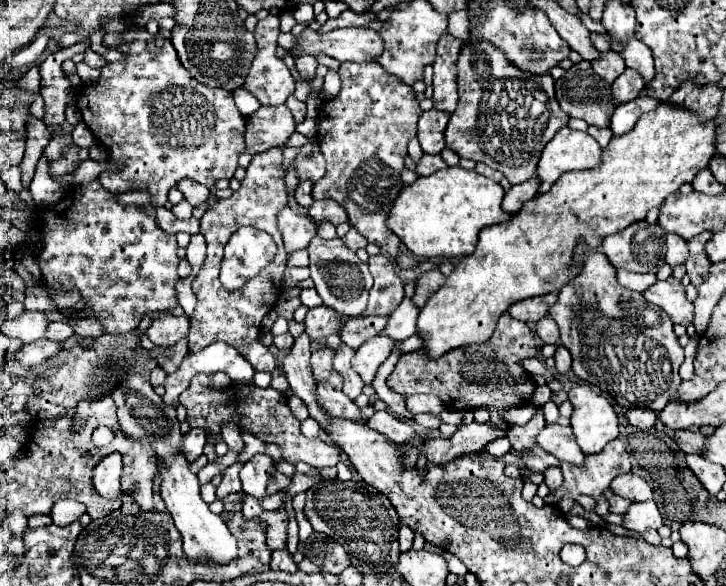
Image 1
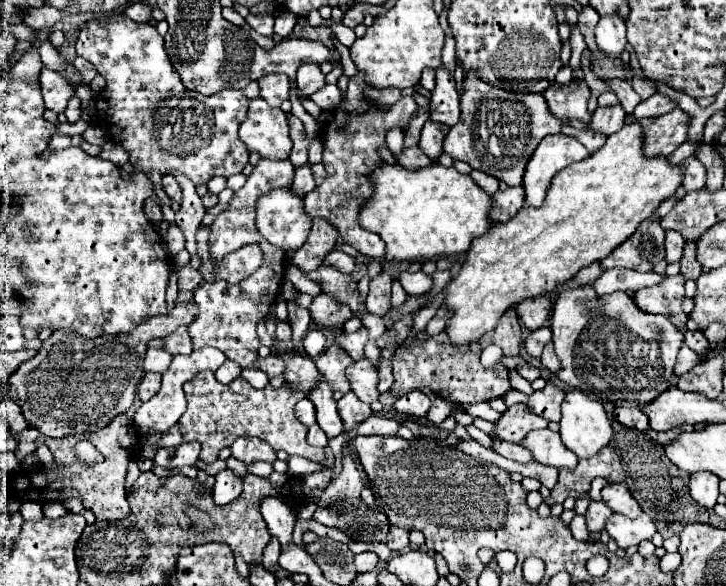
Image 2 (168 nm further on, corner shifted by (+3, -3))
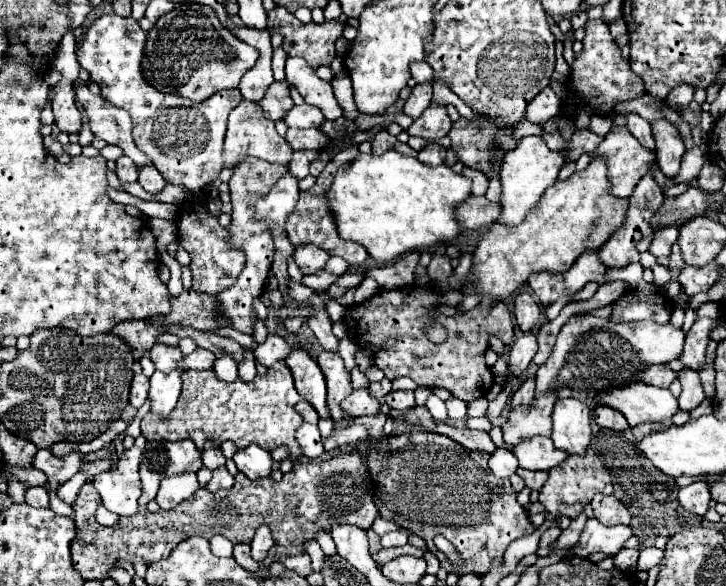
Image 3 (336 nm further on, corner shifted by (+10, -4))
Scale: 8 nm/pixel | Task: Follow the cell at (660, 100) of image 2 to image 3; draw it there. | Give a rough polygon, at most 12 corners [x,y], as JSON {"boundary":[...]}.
{"boundary":[[680,84],[668,94],[672,110],[686,108],[694,100],[694,88]]}

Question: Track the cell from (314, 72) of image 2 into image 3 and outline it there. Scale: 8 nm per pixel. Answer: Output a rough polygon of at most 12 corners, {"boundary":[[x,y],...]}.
{"boundary":[[302,58],[286,60],[286,80],[306,104],[338,120],[330,82],[324,82]]}

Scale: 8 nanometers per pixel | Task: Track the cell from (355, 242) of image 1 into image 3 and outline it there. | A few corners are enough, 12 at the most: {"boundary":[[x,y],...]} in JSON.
{"boundary":[[326,270],[304,276],[302,284],[318,290],[328,290],[338,276]]}

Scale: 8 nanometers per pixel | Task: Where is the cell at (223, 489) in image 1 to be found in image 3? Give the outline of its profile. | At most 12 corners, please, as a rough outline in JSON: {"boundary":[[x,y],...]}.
{"boundary":[[226,466],[214,470],[212,480],[206,488],[216,492],[230,488],[234,476]]}

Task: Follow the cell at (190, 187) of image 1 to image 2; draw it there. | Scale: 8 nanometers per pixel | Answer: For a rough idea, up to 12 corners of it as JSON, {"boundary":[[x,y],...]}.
{"boundary":[[163,175],[163,189],[181,203],[181,187],[173,175]]}

